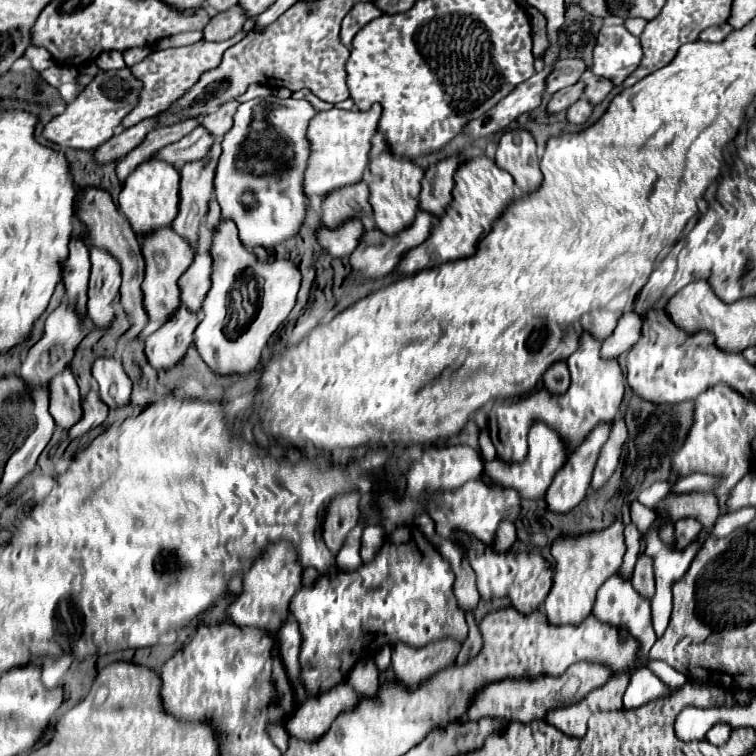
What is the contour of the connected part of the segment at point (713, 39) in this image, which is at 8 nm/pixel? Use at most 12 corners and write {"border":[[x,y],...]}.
{"border":[[717,25],[699,35],[701,41],[719,43],[731,31],[731,25]]}

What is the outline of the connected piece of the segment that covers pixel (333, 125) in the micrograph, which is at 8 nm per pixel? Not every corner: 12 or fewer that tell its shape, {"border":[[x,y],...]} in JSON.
{"border":[[381,107],[309,121],[303,195],[359,183]]}

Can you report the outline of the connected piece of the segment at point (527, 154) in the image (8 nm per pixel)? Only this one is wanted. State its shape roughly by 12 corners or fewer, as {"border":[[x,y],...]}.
{"border":[[527,131],[503,133],[495,163],[521,193],[543,183]]}

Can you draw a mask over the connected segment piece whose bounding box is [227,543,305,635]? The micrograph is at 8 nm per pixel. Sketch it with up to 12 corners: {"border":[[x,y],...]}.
{"border":[[291,543],[263,551],[227,607],[233,625],[275,633],[303,587]]}

